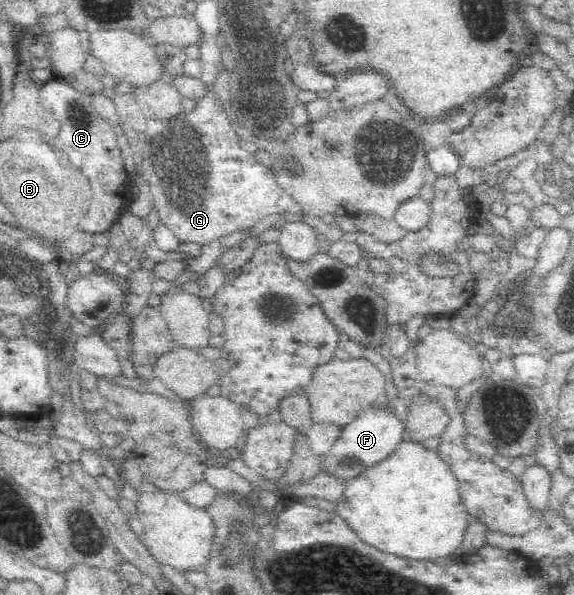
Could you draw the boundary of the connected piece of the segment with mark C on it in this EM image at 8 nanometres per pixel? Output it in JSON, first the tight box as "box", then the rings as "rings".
{"box":[39,78,133,235],"rings":[[[53,78],[41,84],[39,93],[41,104],[55,116],[57,122],[61,122],[61,132],[55,136],[53,146],[61,150],[75,168],[79,168],[79,172],[91,186],[91,206],[87,208],[87,220],[77,224],[77,230],[90,235],[103,234],[117,220],[129,214],[129,204],[133,202],[133,194],[131,190],[127,190],[129,176],[121,158],[120,146],[117,146],[118,142],[111,130],[112,126],[93,110],[91,101],[85,94],[77,92],[67,82]]]}

